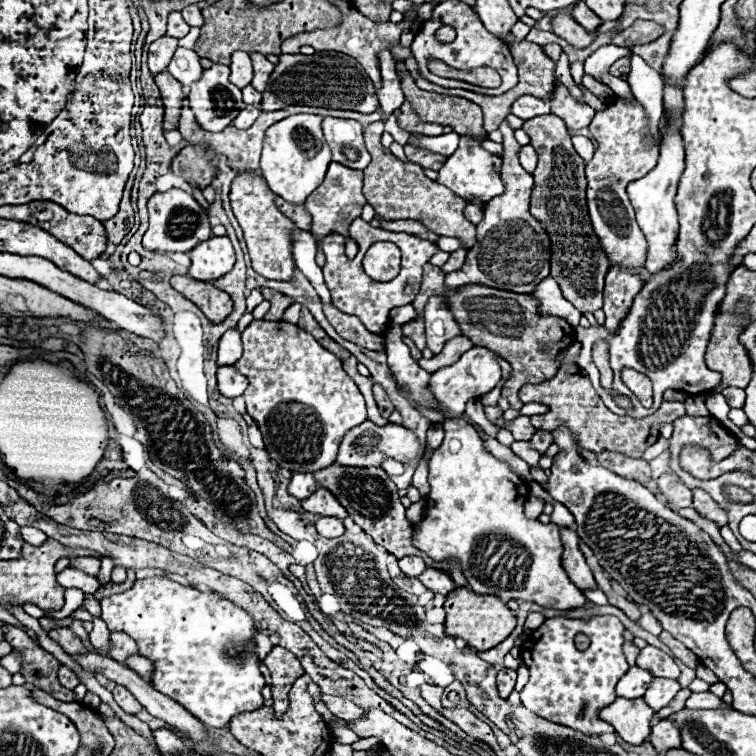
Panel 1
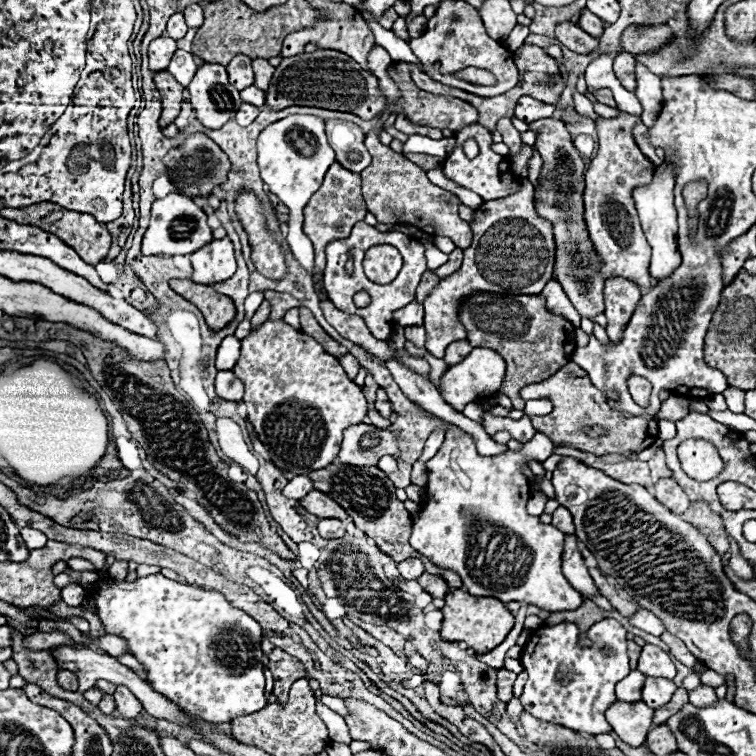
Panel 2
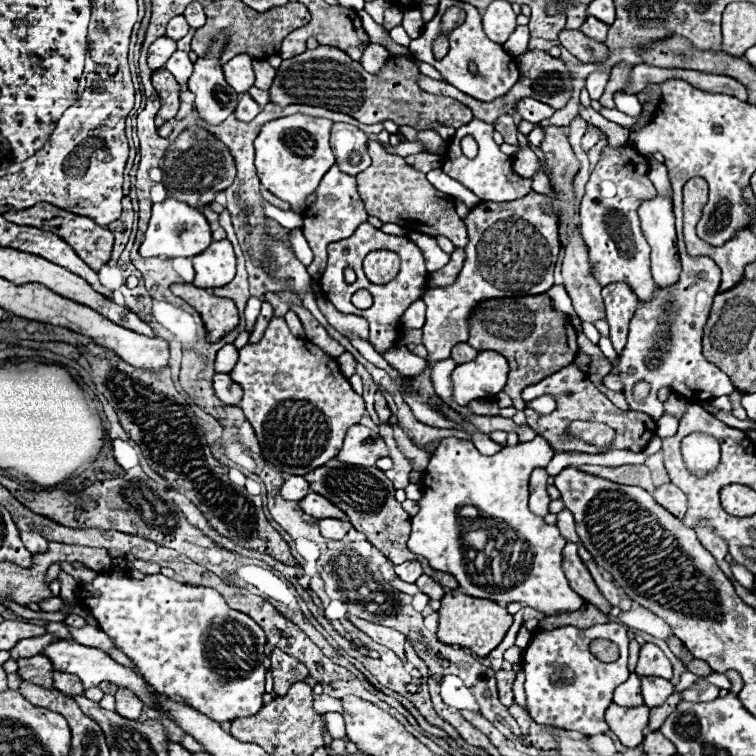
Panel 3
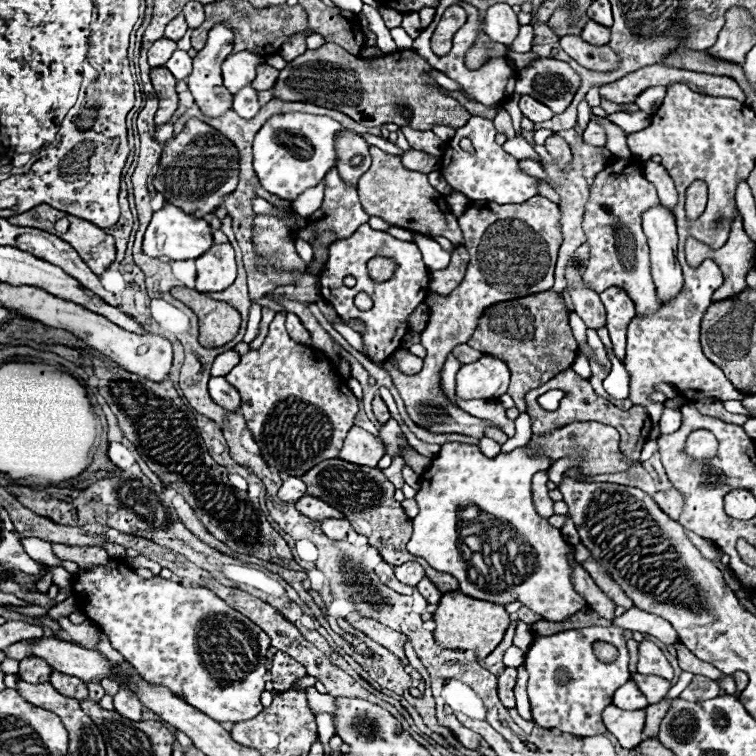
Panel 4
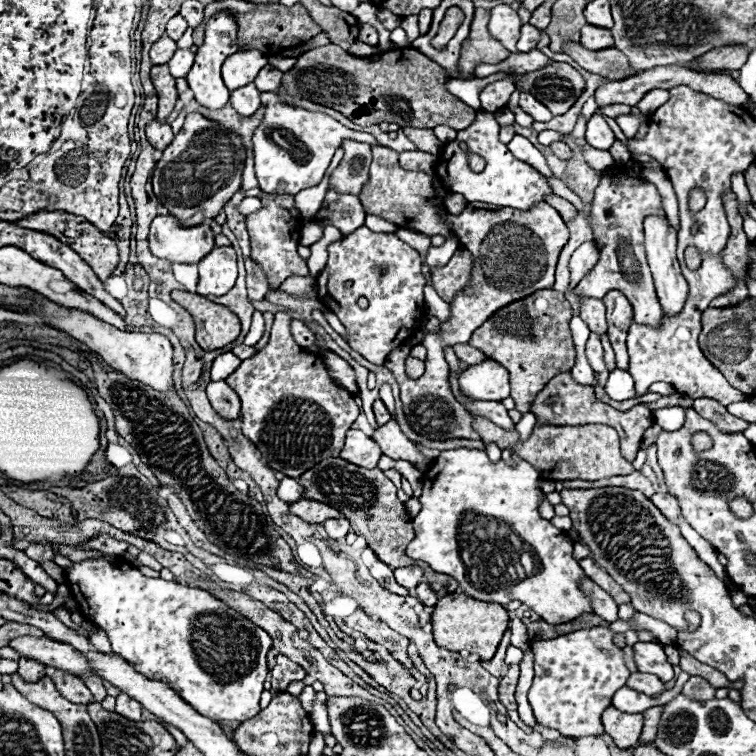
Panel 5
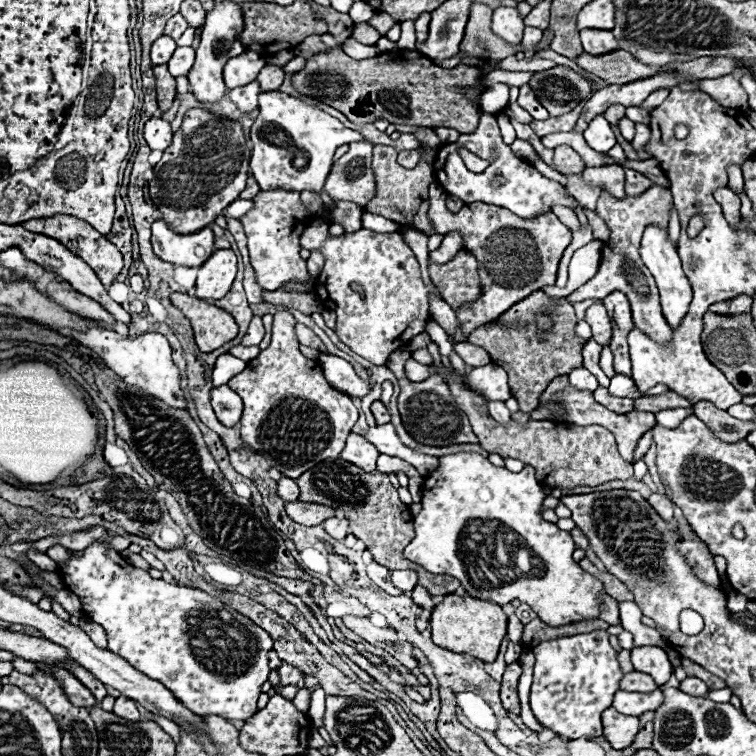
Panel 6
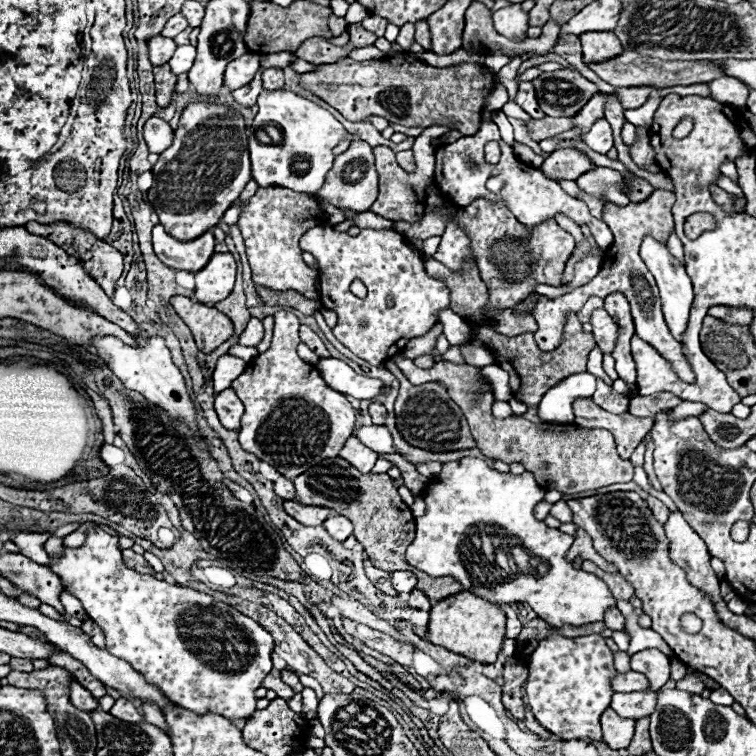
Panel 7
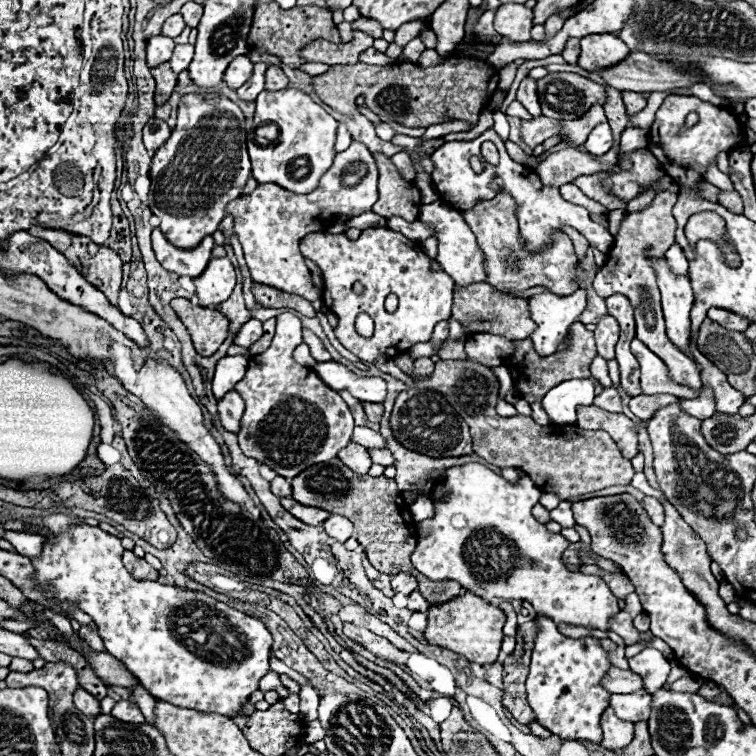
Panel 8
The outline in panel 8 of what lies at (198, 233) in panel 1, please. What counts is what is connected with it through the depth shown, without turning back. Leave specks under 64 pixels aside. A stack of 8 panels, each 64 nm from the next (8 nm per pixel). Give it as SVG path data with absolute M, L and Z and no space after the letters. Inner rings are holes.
M154 228L152 230L152 248L156 252L158 262L168 272L174 272L178 276L196 278L198 274L202 274L202 270L206 268L206 262L210 262L210 258L212 258L214 240L212 240L212 236L206 236L198 246L194 246L190 250L182 250L182 248L176 248L174 244L170 244L164 238L160 228Z

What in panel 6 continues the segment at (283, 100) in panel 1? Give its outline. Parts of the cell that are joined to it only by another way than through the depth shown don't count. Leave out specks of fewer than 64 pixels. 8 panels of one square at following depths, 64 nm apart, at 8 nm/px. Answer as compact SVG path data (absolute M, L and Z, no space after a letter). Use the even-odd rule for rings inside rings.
M330 48L308 58L304 68L292 76L292 86L300 94L340 110L354 124L388 120L418 128L446 126L460 134L470 134L476 130L482 110L464 98L458 88L478 84L480 78L482 74L476 66L458 64L456 68L440 68L418 50L392 50L374 58L354 60L342 48Z

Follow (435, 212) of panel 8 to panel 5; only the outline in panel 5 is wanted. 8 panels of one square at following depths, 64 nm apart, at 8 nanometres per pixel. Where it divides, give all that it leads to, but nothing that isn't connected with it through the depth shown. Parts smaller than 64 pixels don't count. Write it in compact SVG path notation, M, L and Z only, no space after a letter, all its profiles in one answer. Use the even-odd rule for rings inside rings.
M446 240L444 246L430 246L426 252L426 264L430 268L434 266L446 266L446 262L452 258L454 250L458 250L460 242L458 240Z

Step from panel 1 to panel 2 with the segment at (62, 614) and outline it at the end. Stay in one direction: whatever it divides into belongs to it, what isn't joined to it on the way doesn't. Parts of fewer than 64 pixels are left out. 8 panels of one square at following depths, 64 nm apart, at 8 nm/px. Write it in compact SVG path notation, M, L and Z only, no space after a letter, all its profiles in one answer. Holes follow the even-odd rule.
M68 584L68 586L62 588L62 600L64 600L70 608L80 606L82 600L84 600L84 596L86 596L86 592L84 592L84 588L82 588L80 584Z

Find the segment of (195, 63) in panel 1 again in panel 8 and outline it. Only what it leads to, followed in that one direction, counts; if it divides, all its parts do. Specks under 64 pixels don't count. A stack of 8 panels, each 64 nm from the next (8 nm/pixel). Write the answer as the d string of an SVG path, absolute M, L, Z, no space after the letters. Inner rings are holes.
M178 44L174 48L174 54L170 58L170 64L172 64L172 70L176 74L180 74L182 70L188 70L190 62L192 62L192 56L194 56L194 46L192 44Z

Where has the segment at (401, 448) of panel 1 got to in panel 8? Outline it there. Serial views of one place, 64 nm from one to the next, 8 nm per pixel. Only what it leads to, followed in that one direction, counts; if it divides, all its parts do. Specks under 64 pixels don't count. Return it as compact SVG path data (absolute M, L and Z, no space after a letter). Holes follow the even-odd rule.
M348 442L348 446L344 446L340 452L338 452L338 458L348 466L352 468L356 474L366 474L372 466L372 458L368 454L368 450L356 442Z

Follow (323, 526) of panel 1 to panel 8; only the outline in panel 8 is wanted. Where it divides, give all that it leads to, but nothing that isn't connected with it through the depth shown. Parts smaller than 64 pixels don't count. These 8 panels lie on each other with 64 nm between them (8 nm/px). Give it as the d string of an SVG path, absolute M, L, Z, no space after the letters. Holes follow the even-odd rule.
M332 514L322 526L324 526L326 532L328 532L334 540L338 540L338 542L346 542L346 540L354 534L352 522L350 522L348 518L344 518L344 516L338 516L338 514Z

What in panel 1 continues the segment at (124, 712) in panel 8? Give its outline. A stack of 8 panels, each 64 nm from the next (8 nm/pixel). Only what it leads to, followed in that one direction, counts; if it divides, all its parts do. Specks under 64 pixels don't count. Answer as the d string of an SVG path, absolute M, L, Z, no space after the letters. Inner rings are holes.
M116 686L116 688L112 690L112 696L114 696L114 700L118 702L118 706L120 706L124 712L128 712L128 714L136 714L136 712L142 710L142 704L140 704L124 686Z

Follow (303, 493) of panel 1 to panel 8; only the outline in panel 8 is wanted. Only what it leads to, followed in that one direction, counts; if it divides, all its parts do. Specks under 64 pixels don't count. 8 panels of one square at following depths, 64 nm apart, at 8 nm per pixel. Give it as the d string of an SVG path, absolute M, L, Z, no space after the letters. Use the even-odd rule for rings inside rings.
M276 476L276 478L272 480L272 492L274 492L276 496L280 496L280 498L288 498L288 496L292 496L290 480L286 480L286 478L282 478L282 476Z

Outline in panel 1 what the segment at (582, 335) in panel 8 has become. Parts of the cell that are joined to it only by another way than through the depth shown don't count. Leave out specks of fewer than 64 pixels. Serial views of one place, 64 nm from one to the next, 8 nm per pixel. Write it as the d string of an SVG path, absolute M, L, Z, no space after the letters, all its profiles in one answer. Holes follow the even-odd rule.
M434 272L432 286L426 286L426 296L416 296L412 306L416 308L416 320L402 324L402 334L412 338L414 344L424 350L424 306L430 296L442 296L448 304L448 310L454 314L454 320L460 324L462 336L470 338L474 346L486 346L488 350L500 354L512 364L512 376L502 386L502 396L508 398L510 408L520 410L524 404L518 400L518 388L524 384L542 384L550 380L560 364L556 362L556 354L568 348L574 342L574 328L558 316L538 316L538 302L528 294L516 294L508 290L490 288L484 284L466 284L462 288L448 290L444 286L444 272ZM566 322L566 330L564 330Z

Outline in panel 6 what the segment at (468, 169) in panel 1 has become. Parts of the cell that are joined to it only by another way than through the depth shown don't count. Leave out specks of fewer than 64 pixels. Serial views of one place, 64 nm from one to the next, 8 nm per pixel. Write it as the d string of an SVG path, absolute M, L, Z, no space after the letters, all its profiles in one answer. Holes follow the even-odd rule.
M486 112L480 114L480 124L478 124L478 128L472 134L460 134L458 142L446 144L438 152L436 162L434 162L434 174L436 174L436 180L442 184L442 188L448 194L458 196L462 202L466 202L466 204L484 202L486 204L504 206L504 208L512 210L514 214L518 214L522 218L532 218L532 216L544 214L554 204L564 204L564 206L574 208L572 198L568 196L568 192L558 182L544 178L534 166L530 166L528 162L522 162L520 158L514 156L510 146L502 142L496 116L494 114L486 114ZM460 146L468 148L470 152L478 154L484 160L490 160L490 166L482 174L470 172L464 166L464 162L462 162L462 158L458 154Z

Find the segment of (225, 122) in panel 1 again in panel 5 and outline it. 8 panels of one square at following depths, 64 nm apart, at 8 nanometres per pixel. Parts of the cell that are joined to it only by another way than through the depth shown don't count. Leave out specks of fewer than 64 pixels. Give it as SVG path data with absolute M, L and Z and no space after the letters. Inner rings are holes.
M220 12L220 14L216 14L214 18L208 20L204 44L198 48L194 66L192 66L190 74L186 76L188 86L192 88L194 98L196 98L198 104L202 104L202 106L206 106L206 108L210 108L210 110L220 110L220 108L224 108L224 106L230 102L230 92L226 90L226 86L224 86L224 82L222 82L220 66L222 66L222 62L224 62L230 54L234 54L234 52L238 52L234 16L232 16L232 14L226 14L226 12Z

